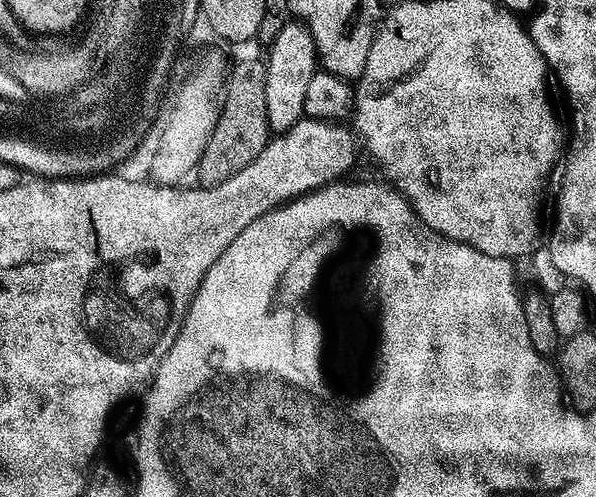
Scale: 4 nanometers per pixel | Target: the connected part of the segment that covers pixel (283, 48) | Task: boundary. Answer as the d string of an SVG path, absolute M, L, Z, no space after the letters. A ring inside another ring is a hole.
M289 21L277 33L277 37L269 45L271 51L265 58L267 76L265 77L265 105L267 120L272 132L282 133L288 131L299 119L304 118L305 92L309 80L314 77L317 70L317 56L315 42L311 30L302 21Z

